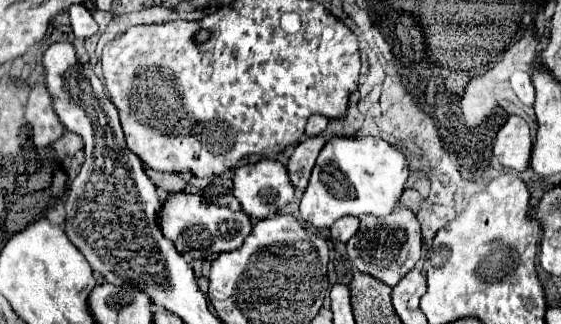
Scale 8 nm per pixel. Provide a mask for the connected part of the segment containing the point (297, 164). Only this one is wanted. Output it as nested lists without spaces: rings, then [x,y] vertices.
[[[317,135],[317,137],[307,137],[305,141],[301,141],[295,147],[295,151],[293,151],[291,159],[289,159],[289,165],[287,165],[289,179],[291,179],[295,189],[305,191],[309,175],[311,175],[311,169],[315,165],[315,159],[317,159],[323,143],[325,143],[325,137]]]

